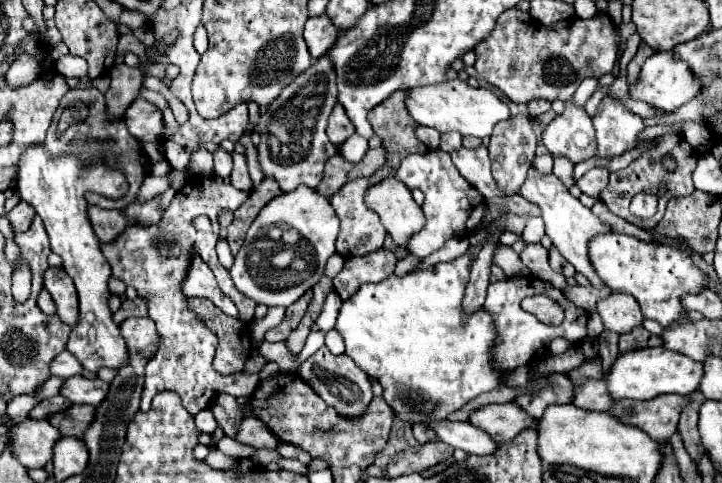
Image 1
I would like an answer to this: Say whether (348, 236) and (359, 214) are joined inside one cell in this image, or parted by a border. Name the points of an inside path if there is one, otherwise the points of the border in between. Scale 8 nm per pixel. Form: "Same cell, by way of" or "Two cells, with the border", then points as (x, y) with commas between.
Same cell, by way of (357, 226)

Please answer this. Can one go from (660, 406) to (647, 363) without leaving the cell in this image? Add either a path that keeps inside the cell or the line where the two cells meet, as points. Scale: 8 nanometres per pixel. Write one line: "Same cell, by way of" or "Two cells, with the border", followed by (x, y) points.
Two cells, with the border (616, 400), (619, 400), (621, 398), (622, 400), (648, 401), (653, 400), (655, 397), (666, 396), (668, 394), (678, 394), (678, 396), (691, 397)

